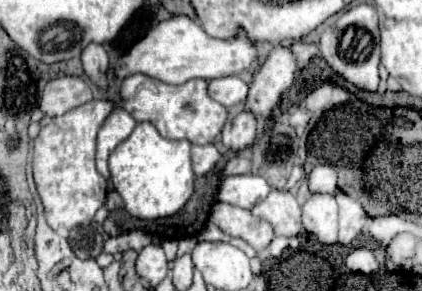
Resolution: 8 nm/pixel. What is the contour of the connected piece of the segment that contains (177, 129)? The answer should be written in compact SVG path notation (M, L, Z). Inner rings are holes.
M133 74L127 76L121 84L121 100L123 108L137 122L153 122L165 138L187 138L193 144L211 144L215 136L223 130L223 124L227 122L229 114L223 104L213 102L213 98L207 92L207 86L209 82L203 78L191 78L181 86L173 86L145 74Z

